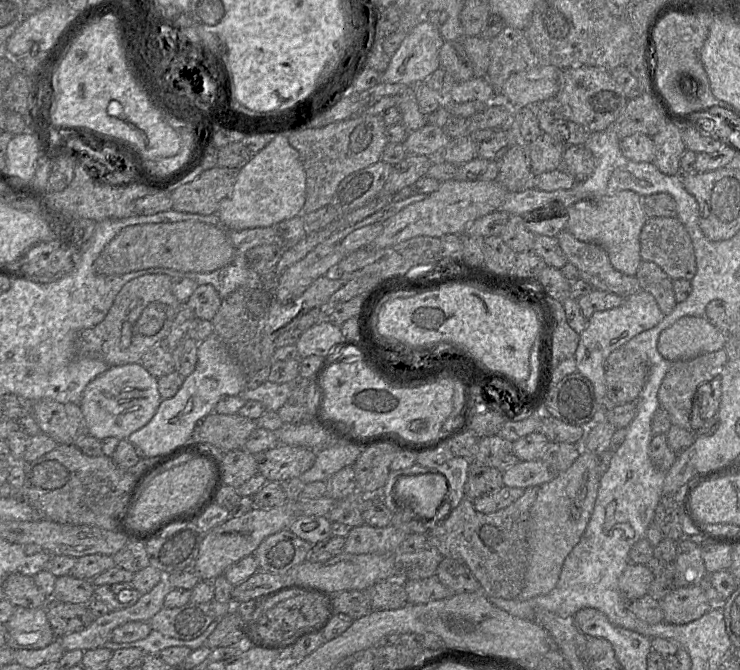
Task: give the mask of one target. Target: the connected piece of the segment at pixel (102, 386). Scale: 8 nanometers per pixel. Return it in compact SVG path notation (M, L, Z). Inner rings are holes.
M136 362L109 366L85 387L79 406L85 419L87 434L99 440L107 437L121 440L145 426L155 415L161 400L157 378L140 362Z

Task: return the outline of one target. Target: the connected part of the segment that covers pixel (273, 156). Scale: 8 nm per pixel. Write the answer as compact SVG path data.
M281 134L236 171L232 190L221 201L217 214L227 230L271 227L300 216L305 199L306 174L299 153Z

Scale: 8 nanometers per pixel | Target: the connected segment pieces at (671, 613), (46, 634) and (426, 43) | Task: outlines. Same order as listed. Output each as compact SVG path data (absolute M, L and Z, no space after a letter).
M699 586L677 587L659 602L663 621L677 625L697 620L711 609L711 602Z
M15 607L5 628L6 645L12 649L44 648L55 639L44 607Z
M429 20L416 25L405 35L396 52L390 57L389 65L382 73L382 82L408 86L424 83L440 67L440 49L444 41L436 26Z

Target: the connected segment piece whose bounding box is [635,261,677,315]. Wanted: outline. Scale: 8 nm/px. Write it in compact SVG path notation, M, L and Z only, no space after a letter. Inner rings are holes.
M642 261L635 276L641 290L653 295L661 311L665 315L671 313L677 304L673 280L658 265L650 261Z

